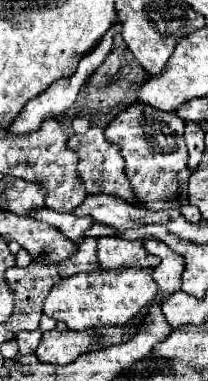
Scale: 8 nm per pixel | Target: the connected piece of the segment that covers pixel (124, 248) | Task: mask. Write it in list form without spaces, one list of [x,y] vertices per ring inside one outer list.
[[[102,237],[98,239],[98,265],[100,269],[122,269],[122,267],[158,267],[160,259],[150,257],[142,249],[142,241],[128,241],[124,237]]]

